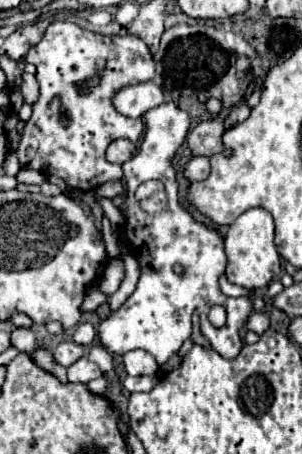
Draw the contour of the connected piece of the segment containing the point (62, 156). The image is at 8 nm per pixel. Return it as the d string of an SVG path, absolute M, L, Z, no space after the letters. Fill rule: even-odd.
M53 21L47 27L45 37L35 47L29 49L25 61L37 67L37 81L39 81L41 95L33 105L33 115L25 123L17 147L17 157L21 167L41 171L43 175L61 177L67 183L67 187L73 191L93 191L107 181L119 181L123 177L121 165L109 163L105 159L105 149L111 141L121 137L129 141L137 141L145 125L141 119L129 119L117 113L117 109L113 107L113 95L121 91L121 87L145 83L155 77L155 63L149 53L149 47L135 35L107 37L81 29L75 23ZM61 113L69 117L69 125L61 123Z

